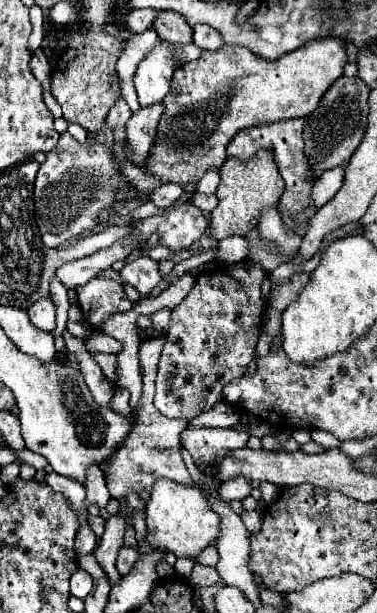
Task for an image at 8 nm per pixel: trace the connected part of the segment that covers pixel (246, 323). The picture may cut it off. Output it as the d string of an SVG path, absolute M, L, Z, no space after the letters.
M239 262L211 274L211 280L219 276L219 282L209 284L209 276L203 272L197 276L193 290L171 312L171 326L165 336L165 346L157 372L155 406L167 418L193 420L201 412L211 410L223 400L223 386L233 378L247 372L249 362L255 356L255 346L261 330L265 300L261 296L261 282L265 270L259 264Z

